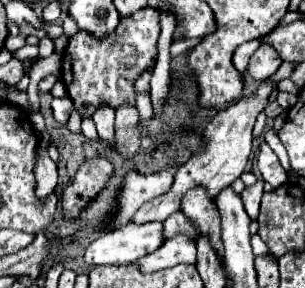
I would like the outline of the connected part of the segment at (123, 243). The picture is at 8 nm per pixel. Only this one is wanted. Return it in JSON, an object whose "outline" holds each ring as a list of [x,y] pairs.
{"outline":[[[130,223],[92,241],[84,251],[84,261],[90,267],[126,265],[138,257],[144,257],[146,253],[152,253],[162,243],[162,223]]]}

